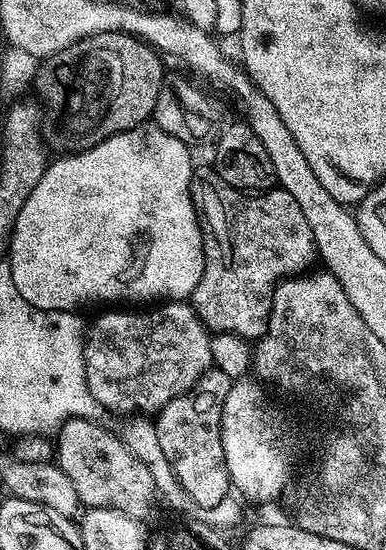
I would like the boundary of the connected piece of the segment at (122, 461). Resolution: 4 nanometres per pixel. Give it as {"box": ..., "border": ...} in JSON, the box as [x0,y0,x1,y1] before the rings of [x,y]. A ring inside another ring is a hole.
{"box":[55,418,159,521],"border":[[[93,418],[68,420],[55,438],[55,460],[78,491],[82,505],[89,508],[110,508],[126,512],[133,520],[148,521],[159,493],[151,470],[113,432],[108,432]]]}

